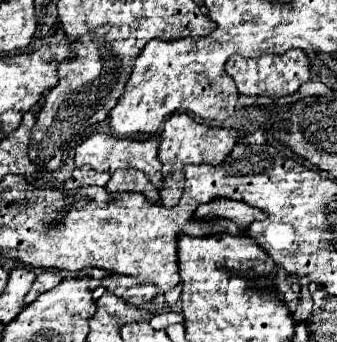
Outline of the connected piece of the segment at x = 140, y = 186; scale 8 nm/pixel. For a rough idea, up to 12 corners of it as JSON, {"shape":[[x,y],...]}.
{"shape":[[135,169],[113,173],[107,189],[141,193],[159,203],[159,189]]}

